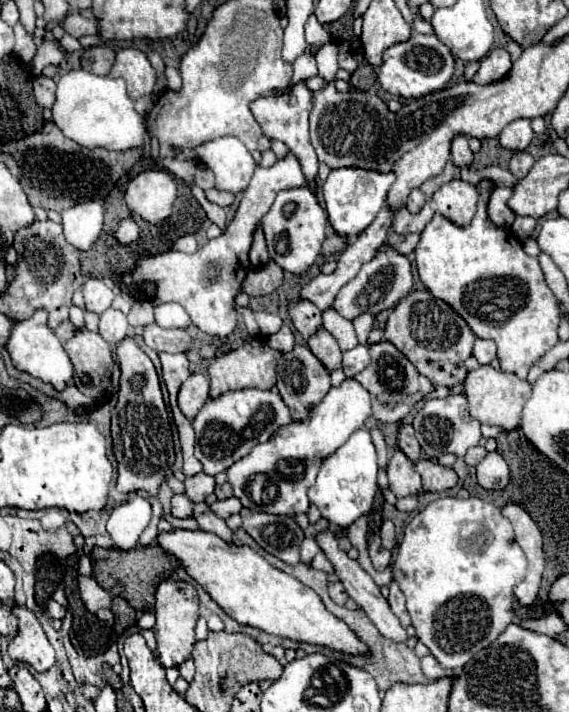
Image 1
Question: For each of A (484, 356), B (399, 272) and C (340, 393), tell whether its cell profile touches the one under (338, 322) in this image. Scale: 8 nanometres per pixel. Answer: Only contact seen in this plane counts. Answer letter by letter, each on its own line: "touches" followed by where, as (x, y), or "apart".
A: apart
B: touches (341, 315)
C: apart

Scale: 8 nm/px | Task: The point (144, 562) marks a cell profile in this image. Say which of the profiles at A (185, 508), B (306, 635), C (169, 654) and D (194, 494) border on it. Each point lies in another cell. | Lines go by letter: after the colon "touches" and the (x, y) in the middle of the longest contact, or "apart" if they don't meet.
A: apart
B: touches (167, 552)
C: touches (155, 592)
D: apart

